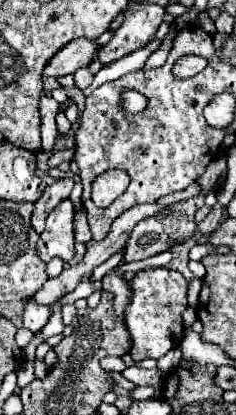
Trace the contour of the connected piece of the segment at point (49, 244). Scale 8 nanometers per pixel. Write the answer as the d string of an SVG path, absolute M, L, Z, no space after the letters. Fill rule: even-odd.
M70 199L62 201L54 213L50 213L46 221L46 229L38 239L36 251L38 257L48 263L50 259L58 257L64 263L68 263L74 257L74 229L72 229L72 219L74 219L74 207Z

